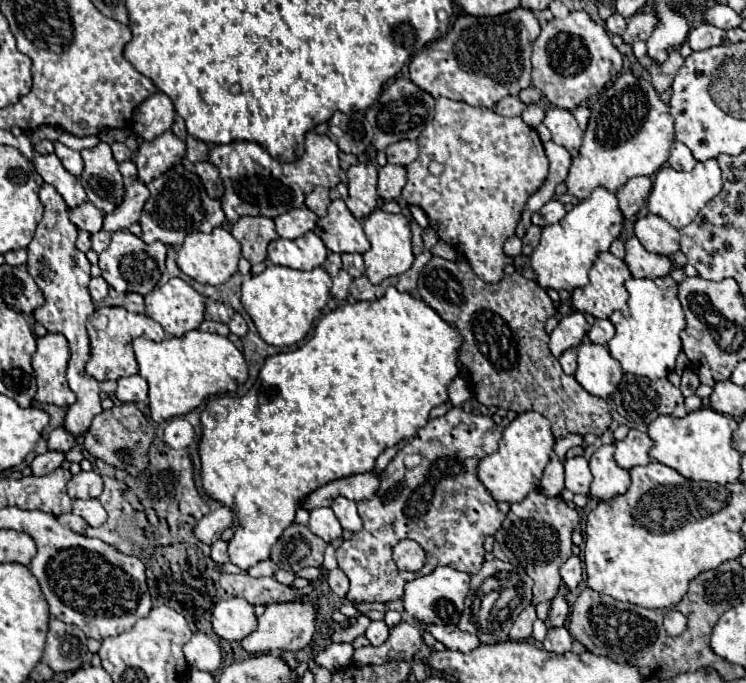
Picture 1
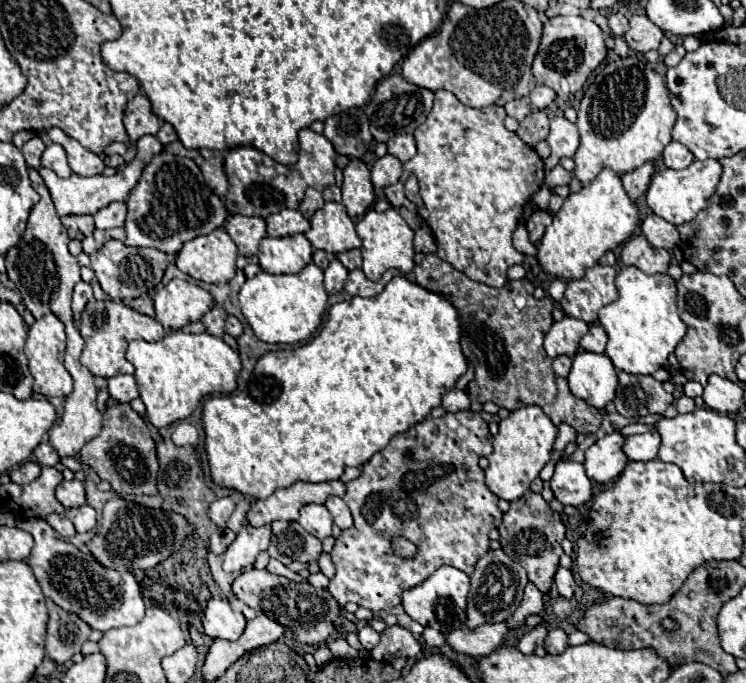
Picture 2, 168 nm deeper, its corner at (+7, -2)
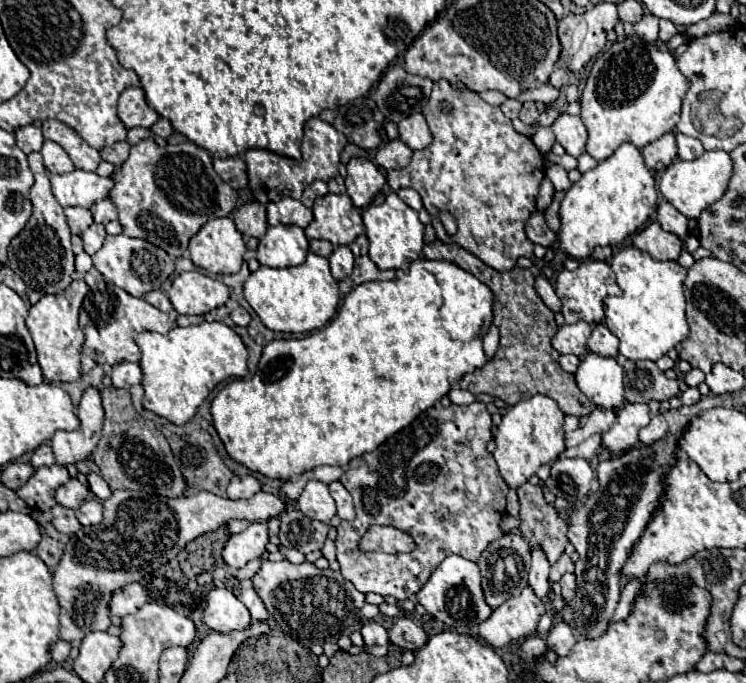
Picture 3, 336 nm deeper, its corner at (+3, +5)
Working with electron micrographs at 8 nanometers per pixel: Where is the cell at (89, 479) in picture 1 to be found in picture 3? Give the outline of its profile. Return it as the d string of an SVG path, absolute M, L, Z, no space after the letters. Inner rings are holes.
M70 478L66 484L62 484L58 490L56 490L56 500L64 506L64 508L72 508L76 510L86 498L88 498L88 488L78 482L76 478Z

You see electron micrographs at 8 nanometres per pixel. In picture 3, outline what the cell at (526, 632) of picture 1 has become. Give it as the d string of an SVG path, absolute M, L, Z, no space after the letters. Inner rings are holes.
M532 550L532 566L530 566L530 572L528 572L528 586L532 588L532 592L540 600L544 600L550 592L548 572L550 572L550 564L548 564L546 556L540 550Z

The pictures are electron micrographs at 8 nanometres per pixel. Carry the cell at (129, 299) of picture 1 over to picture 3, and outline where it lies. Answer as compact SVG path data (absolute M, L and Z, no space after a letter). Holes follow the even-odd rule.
M152 290L152 292L148 292L146 296L144 296L144 300L148 302L148 304L152 304L152 306L156 306L158 310L162 310L162 312L172 312L172 304L170 304L170 300L166 298L166 294L164 292L160 292L160 290Z

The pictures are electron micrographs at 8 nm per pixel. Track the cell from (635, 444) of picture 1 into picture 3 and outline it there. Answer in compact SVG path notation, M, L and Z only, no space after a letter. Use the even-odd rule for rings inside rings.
M656 414L656 416L650 420L650 424L640 430L640 442L642 442L644 446L650 446L650 444L658 442L660 438L664 438L666 432L668 432L668 422L664 420L662 414Z

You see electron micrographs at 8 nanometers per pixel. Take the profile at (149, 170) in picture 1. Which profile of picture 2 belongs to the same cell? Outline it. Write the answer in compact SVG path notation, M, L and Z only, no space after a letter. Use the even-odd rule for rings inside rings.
M144 135L142 139L138 139L138 153L136 153L136 159L132 163L126 165L126 169L122 169L120 173L116 173L114 177L104 177L104 175L96 175L96 177L80 177L80 175L70 175L68 179L62 179L58 177L52 169L46 169L46 167L40 167L38 173L42 175L46 187L50 189L50 195L52 195L52 201L56 205L56 211L60 217L64 215L96 215L102 207L114 203L114 201L126 201L128 199L128 193L130 189L138 183L140 179L140 173L142 173L142 167L156 155L164 149L164 145L154 137L154 135Z

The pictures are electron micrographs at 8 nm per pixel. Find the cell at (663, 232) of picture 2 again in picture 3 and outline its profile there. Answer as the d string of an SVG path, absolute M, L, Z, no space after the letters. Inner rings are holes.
M660 202L658 204L658 216L656 216L656 220L660 222L662 230L672 232L672 234L676 234L682 240L688 236L688 218L682 216L676 208L672 208L672 204Z

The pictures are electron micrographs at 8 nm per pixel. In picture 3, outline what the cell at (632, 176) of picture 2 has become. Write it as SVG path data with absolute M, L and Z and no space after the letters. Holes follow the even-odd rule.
M664 134L660 140L648 144L642 148L642 156L644 156L644 164L650 172L660 174L668 164L672 164L676 160L676 140L674 134Z

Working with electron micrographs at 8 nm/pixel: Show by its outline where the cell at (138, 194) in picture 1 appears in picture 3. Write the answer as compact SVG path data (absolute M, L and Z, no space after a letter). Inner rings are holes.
M110 198L100 200L100 204L92 208L92 214L94 214L94 222L98 224L108 224L110 220L118 220L118 208Z

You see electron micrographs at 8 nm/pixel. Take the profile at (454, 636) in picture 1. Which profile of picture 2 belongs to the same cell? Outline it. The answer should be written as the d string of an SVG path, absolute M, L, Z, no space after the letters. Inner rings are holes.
M508 621L504 623L484 623L476 629L458 629L448 635L448 645L458 653L466 653L472 657L484 657L502 647L506 635L510 633Z

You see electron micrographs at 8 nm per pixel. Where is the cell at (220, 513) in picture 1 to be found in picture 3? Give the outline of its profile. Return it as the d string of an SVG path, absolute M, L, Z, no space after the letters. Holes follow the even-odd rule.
M234 476L230 480L230 486L226 490L230 500L240 500L240 498L252 498L260 490L260 482L254 476Z

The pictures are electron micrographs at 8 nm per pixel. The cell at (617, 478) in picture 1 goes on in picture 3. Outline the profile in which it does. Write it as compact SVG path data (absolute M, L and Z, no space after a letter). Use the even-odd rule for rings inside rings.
M626 404L616 412L616 422L602 434L602 448L610 454L624 454L638 442L638 430L650 424L646 404Z

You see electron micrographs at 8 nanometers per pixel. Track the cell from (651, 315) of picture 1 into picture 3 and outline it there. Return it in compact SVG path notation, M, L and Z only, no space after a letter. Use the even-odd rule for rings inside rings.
M638 248L620 250L612 258L610 266L624 294L608 296L604 300L604 324L620 340L620 354L628 360L660 360L670 348L690 336L690 328L684 316L686 300L682 292L686 270L672 260L656 262Z

